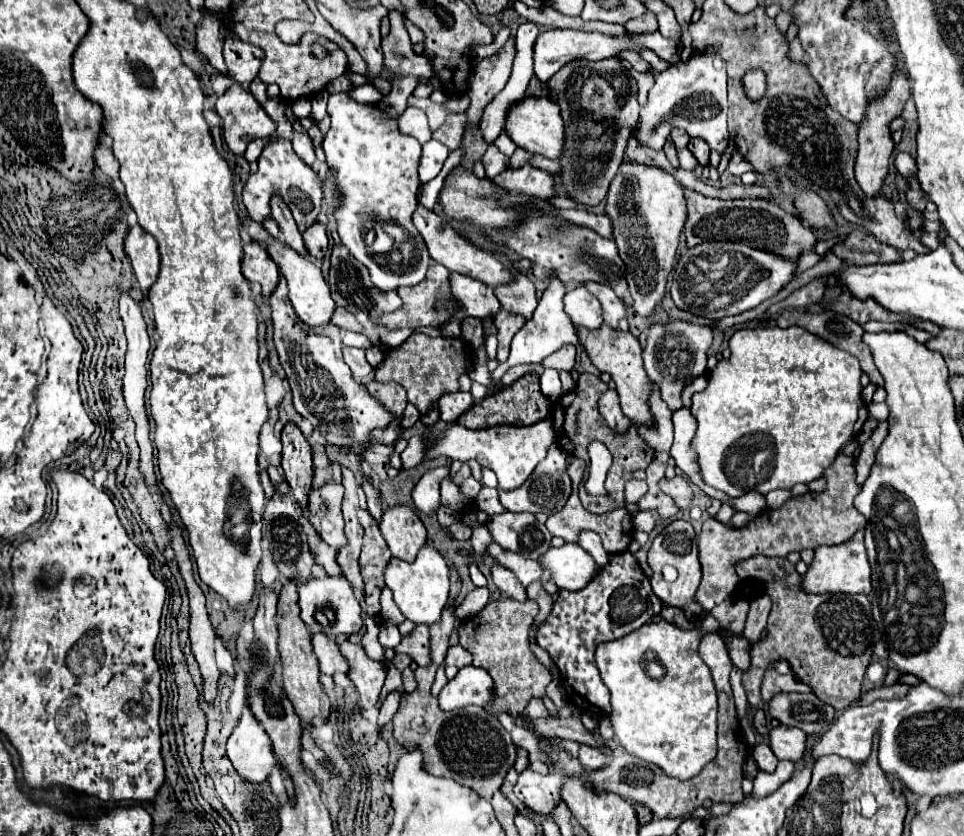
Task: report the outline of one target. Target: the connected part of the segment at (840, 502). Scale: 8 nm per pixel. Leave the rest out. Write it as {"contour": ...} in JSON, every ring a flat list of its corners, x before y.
{"contour":[[837,455,835,463,823,473,827,479,827,491,817,493,817,499,811,493,789,499,781,509,765,509,757,515,757,521,747,527,735,529,723,525,715,519,707,519,703,523,703,531,697,539,699,561,703,569,701,585,695,593,695,599,701,603,705,611,717,607,739,583,733,563,739,559,747,559,753,555,767,557,787,557,791,551,815,549,819,545,839,545,847,541,855,531,865,527,865,517,853,507,853,497,861,487,855,485,855,463,853,457]]}

